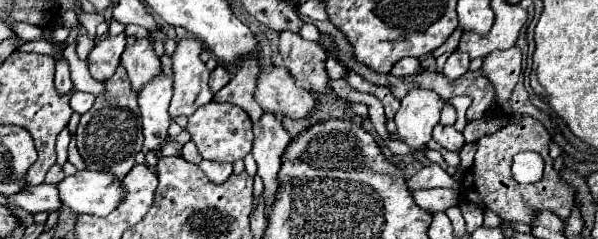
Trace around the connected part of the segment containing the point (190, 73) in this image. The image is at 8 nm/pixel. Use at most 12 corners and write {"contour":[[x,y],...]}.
{"contour":[[197,38],[173,54],[171,118],[211,102]]}

